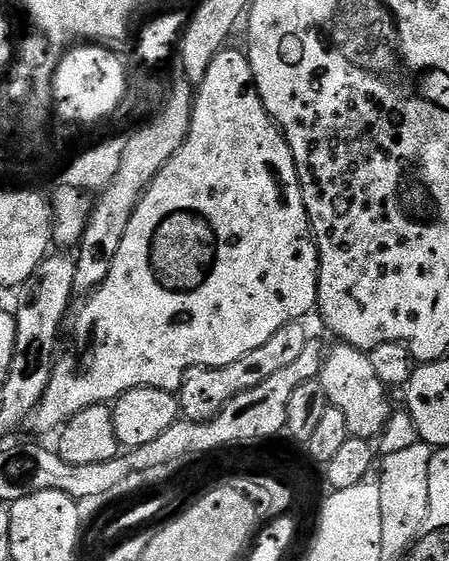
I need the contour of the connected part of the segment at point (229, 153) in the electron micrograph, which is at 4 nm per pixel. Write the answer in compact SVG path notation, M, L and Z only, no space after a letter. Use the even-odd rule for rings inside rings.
M231 50L219 51L213 57L213 61L209 61L209 69L205 69L205 77L197 84L197 90L193 95L191 128L187 140L159 170L151 186L139 200L137 209L129 221L129 229L125 229L125 237L121 237L121 249L117 249L117 257L113 257L113 269L109 269L109 277L105 277L101 286L82 300L83 308L75 315L72 355L67 355L64 359L62 356L56 362L49 381L49 389L45 389L45 397L40 401L39 409L33 416L33 423L43 431L54 432L62 428L68 419L81 413L81 409L89 409L89 405L114 404L115 400L121 397L121 393L129 389L148 387L178 392L189 369L233 365L233 361L241 361L245 353L253 353L253 349L265 345L265 341L269 341L269 337L273 337L277 329L306 320L306 315L316 310L319 301L319 251L315 248L315 236L311 233L311 222L305 209L293 153L257 93L253 69L246 54L242 50Z

